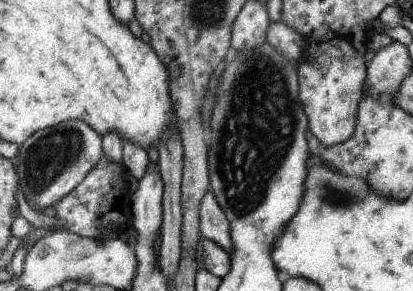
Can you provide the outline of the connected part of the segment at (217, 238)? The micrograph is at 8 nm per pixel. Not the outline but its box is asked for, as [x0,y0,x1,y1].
[200,190,231,250]

